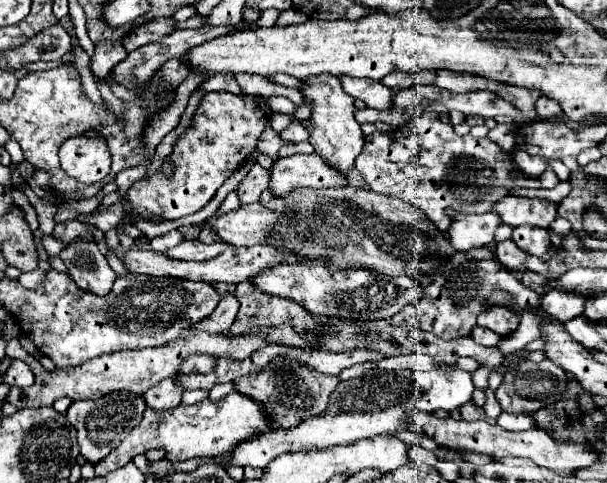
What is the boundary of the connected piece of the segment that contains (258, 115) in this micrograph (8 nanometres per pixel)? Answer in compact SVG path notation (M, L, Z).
M209 92L199 104L191 126L179 136L169 160L175 164L171 178L157 172L151 178L141 178L129 188L129 202L139 218L161 216L175 220L199 212L217 192L217 188L251 156L257 148L257 140L271 114L293 114L295 104L289 98L275 96L245 96L239 98L231 92Z

